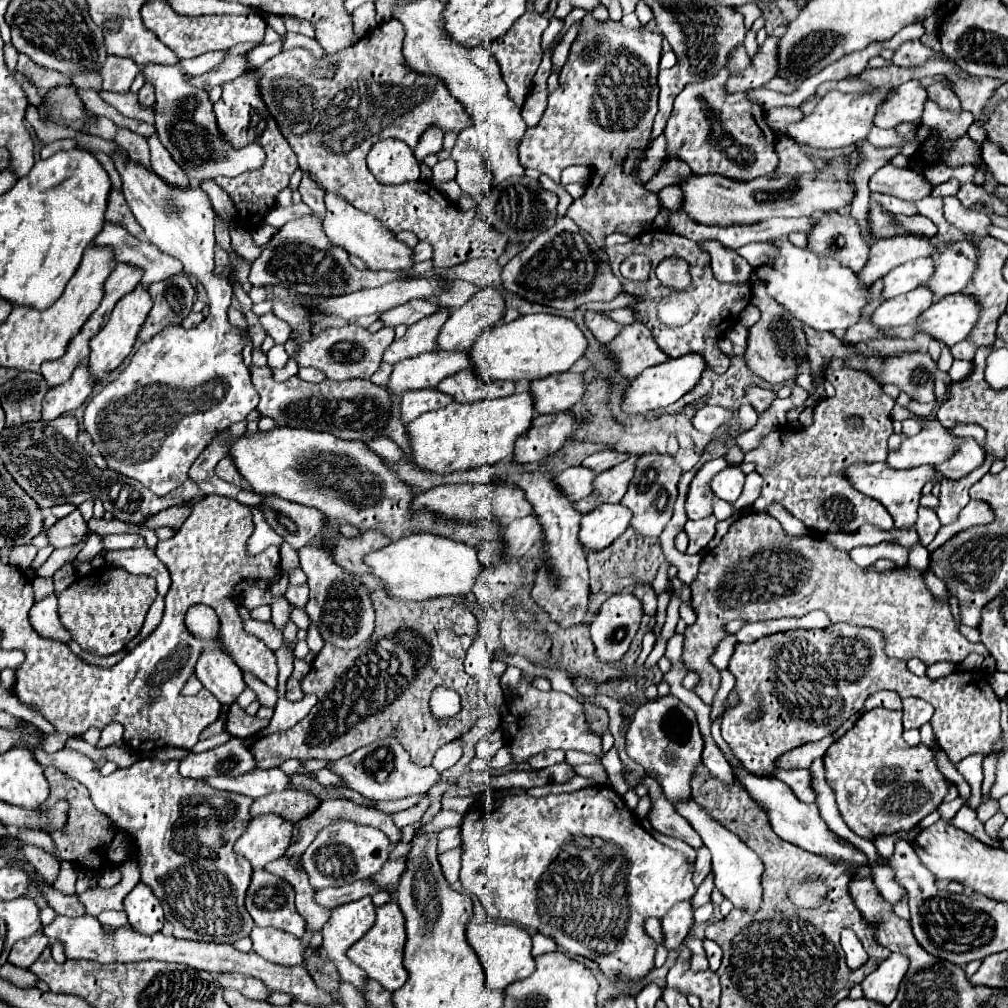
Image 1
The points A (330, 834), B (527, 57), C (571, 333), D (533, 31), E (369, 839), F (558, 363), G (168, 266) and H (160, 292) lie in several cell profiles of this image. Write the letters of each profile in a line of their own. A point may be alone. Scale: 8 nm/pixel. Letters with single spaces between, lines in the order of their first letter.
A E
B D
C F
G
H

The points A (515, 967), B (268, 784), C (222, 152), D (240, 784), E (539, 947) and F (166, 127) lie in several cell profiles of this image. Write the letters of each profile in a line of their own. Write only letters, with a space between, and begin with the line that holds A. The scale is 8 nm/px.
A
B D
C F
E

